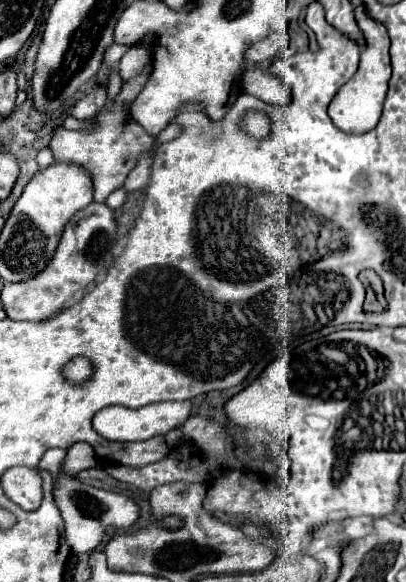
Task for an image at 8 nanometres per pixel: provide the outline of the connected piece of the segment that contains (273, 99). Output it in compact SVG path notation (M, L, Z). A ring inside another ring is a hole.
M249 66L243 76L243 90L255 94L267 104L273 106L289 106L291 104L291 90L285 84L271 76L265 66Z

